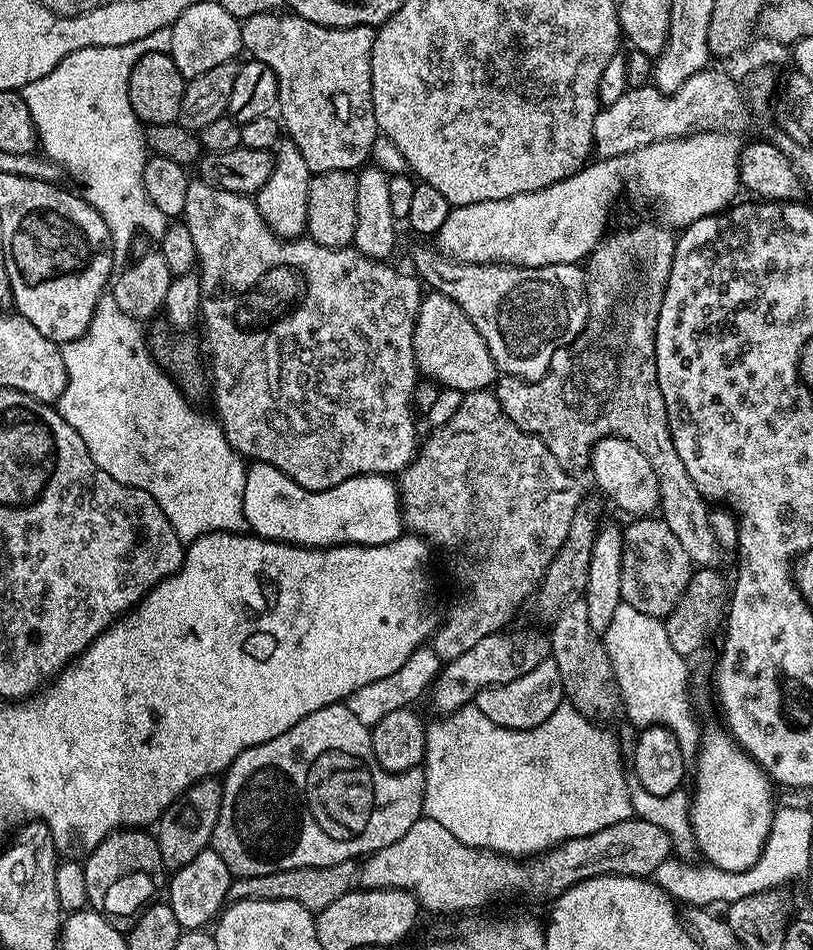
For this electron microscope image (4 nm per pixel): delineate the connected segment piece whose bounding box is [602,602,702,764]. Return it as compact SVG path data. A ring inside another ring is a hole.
M621 602L602 639L616 675L624 715L638 730L654 725L670 729L679 740L684 762L693 763L698 756L702 728L696 722L692 700L688 697L689 661L670 646L664 620L642 614L642 610L634 610L634 606Z

